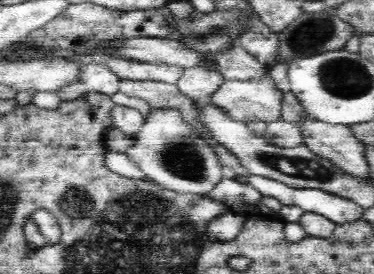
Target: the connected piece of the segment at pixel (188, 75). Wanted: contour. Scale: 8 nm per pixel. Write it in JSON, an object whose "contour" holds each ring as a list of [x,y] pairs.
{"contour":[[[190,66],[178,80],[180,92],[190,98],[208,98],[222,82],[224,75],[210,66]]]}

